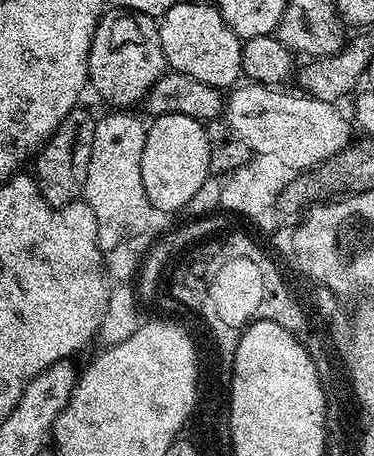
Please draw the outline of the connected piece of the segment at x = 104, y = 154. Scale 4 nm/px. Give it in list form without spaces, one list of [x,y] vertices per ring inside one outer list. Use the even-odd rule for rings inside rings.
[[[114,110],[109,114],[111,116],[103,120],[101,117],[96,123],[92,158],[88,158],[88,178],[82,191],[86,204],[92,206],[92,214],[98,212],[102,244],[107,246],[131,236],[131,233],[145,230],[152,217],[142,173],[147,121],[141,115],[133,116],[135,113],[130,110]]]

